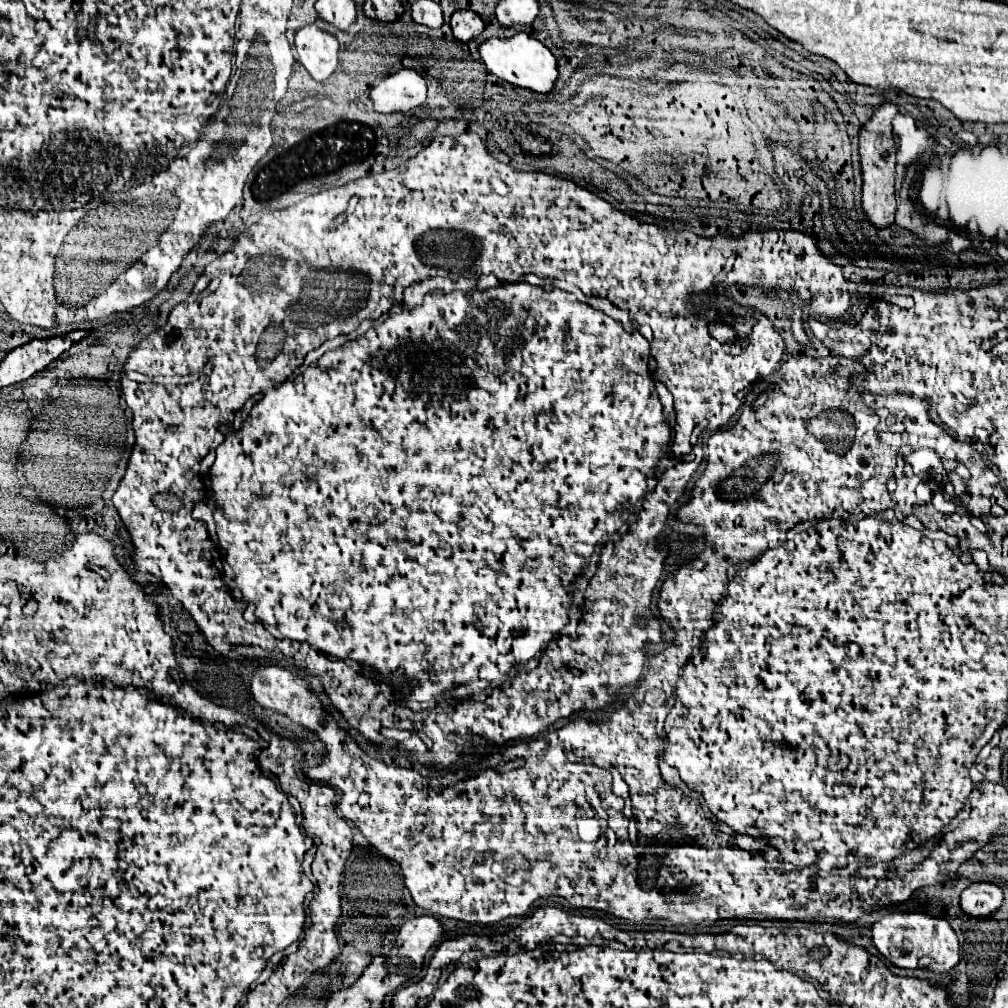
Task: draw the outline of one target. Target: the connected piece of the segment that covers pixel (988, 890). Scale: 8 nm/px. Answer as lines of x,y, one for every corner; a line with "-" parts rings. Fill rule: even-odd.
992,882
970,884
960,898
960,908
964,914
974,918
988,918
1002,904
1002,888

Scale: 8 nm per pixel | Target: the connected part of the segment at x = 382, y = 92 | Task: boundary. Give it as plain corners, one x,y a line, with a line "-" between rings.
398,70
370,90
374,112
392,114
408,112
426,100
426,80
414,70

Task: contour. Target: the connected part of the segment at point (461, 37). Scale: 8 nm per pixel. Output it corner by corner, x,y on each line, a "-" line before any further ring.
460,10
460,12
454,12
452,14
452,20
450,20
450,28
452,28
452,34
458,42
470,42
474,40
478,34
482,34
484,30
484,22
478,14
470,12
470,10

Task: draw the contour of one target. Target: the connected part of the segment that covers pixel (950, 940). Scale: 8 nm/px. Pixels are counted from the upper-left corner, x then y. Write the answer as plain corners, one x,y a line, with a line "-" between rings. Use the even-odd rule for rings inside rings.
892,912
884,914
882,920
878,920
872,926
872,942
876,950
890,960
890,964
906,970
916,970
916,968
928,968
936,974
948,974
954,970
954,966
960,960
960,944
950,928
946,918
936,918
928,916
924,912

